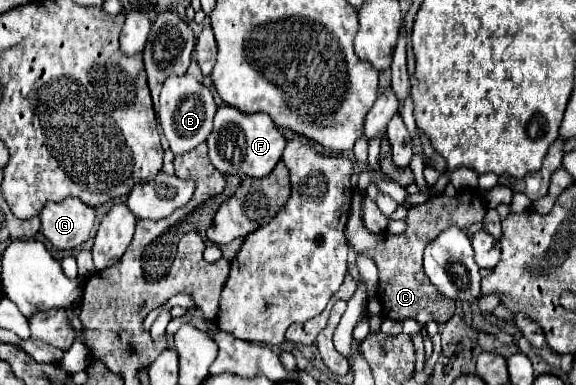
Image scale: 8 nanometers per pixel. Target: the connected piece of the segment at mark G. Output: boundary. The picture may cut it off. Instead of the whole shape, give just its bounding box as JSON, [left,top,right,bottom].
[39,198,95,250]

